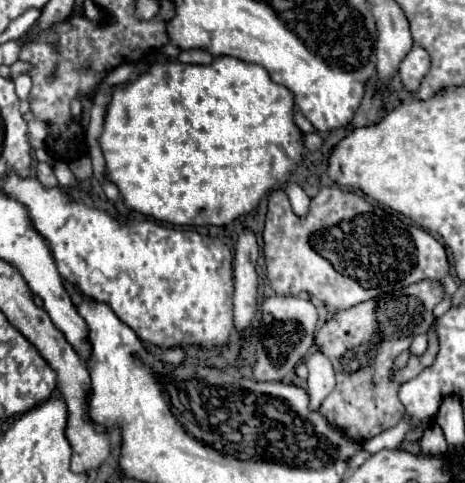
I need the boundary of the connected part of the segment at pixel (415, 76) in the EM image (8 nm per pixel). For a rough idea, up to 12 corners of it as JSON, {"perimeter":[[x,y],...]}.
{"perimeter":[[413,45],[399,67],[403,87],[415,91],[429,69],[429,53]]}

